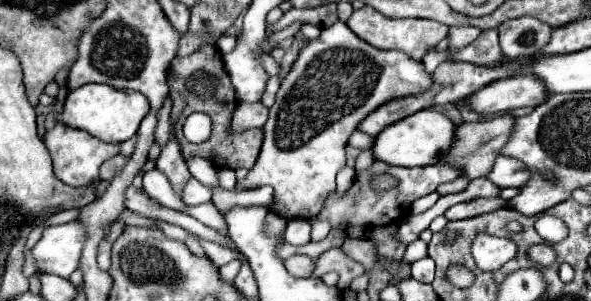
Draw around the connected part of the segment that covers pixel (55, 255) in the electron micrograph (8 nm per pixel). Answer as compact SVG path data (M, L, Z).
M77 221L47 227L31 251L37 273L51 273L67 279L79 265L83 239L85 229Z

